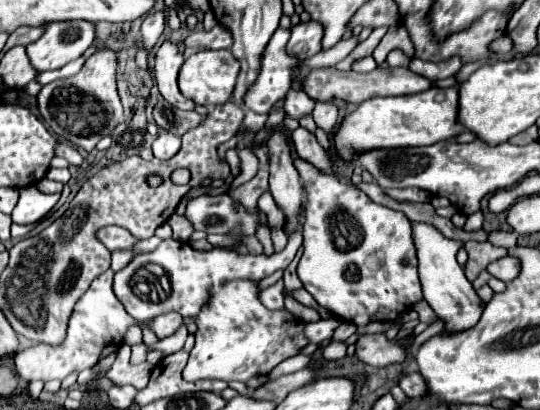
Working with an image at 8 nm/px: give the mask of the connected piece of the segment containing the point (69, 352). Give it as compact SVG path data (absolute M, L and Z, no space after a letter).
M109 269L103 275L99 275L91 283L91 287L85 291L85 295L75 303L75 309L69 319L67 337L65 337L63 345L53 347L55 361L63 363L63 377L67 377L73 371L79 373L87 367L93 367L97 361L101 361L109 353L115 353L123 345L123 337L125 337L127 329L131 325L139 325L121 307L121 303L117 301L113 289L111 289L111 283L113 283L113 271Z

